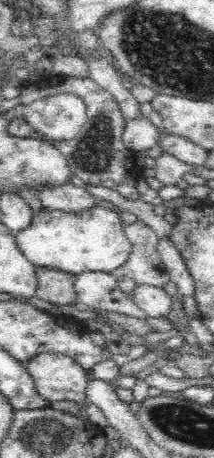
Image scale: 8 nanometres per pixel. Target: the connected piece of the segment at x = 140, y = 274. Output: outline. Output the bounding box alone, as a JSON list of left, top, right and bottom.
[112,220,171,289]

